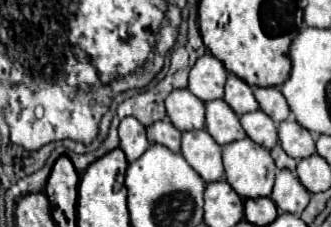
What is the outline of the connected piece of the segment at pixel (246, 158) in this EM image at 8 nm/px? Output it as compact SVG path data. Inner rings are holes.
M243 138L223 146L225 180L241 198L269 196L275 180L275 162L269 150Z

